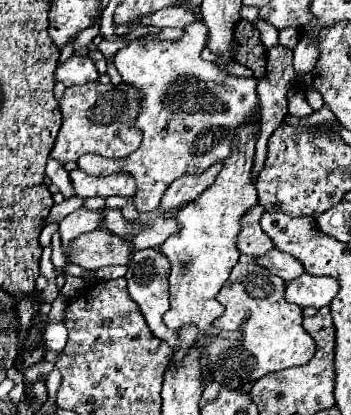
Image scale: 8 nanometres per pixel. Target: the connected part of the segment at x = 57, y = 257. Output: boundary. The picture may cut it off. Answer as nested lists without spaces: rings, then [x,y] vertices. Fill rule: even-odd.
[[[59,232],[53,234],[51,246],[52,246],[51,262],[53,263],[54,267],[63,268],[67,264],[67,258],[61,248],[61,237]]]

